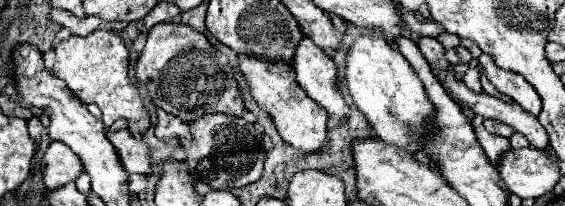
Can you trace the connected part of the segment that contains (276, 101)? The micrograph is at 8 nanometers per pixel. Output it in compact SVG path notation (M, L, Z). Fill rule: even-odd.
M237 55L237 59L251 97L265 113L271 115L283 141L301 151L319 151L327 141L327 111L311 101L307 93L299 89L299 85L295 85L295 73L291 73L291 65L285 61L265 61L249 55Z

